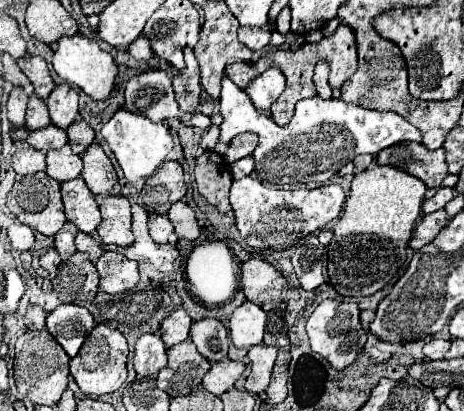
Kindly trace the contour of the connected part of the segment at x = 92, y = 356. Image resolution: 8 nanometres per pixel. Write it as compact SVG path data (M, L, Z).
M96 325L96 329L88 335L88 341L82 345L80 353L70 359L70 375L78 383L80 391L86 395L104 395L118 391L126 381L126 359L128 359L128 343L126 337L108 325Z

